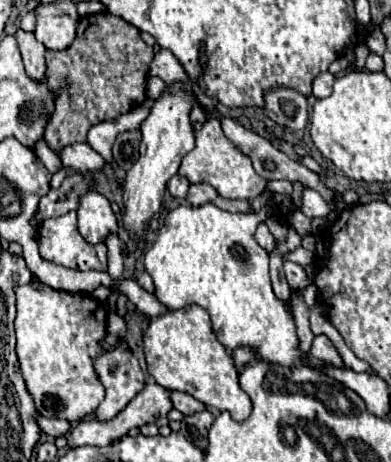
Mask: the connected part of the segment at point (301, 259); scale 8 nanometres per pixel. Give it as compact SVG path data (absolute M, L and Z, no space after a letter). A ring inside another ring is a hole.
M299 247L296 250L289 252L283 256L284 261L292 261L302 267L306 267L306 265L310 264L310 261L314 259L314 253L312 251L308 251L303 247Z

